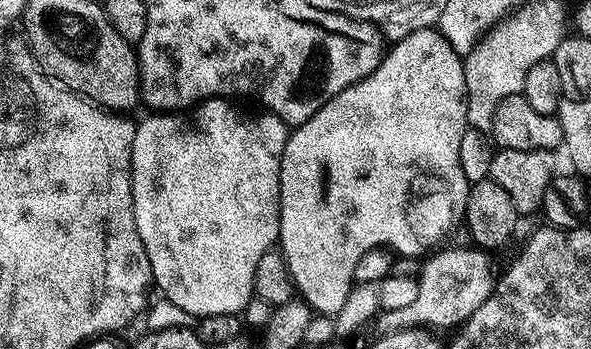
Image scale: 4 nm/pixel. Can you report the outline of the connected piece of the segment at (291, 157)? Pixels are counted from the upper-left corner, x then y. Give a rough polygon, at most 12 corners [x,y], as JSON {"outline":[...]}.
{"outline":[[433,28],[292,129],[281,235],[293,287],[334,317],[365,240],[355,236],[341,200],[453,160],[463,56]]}

